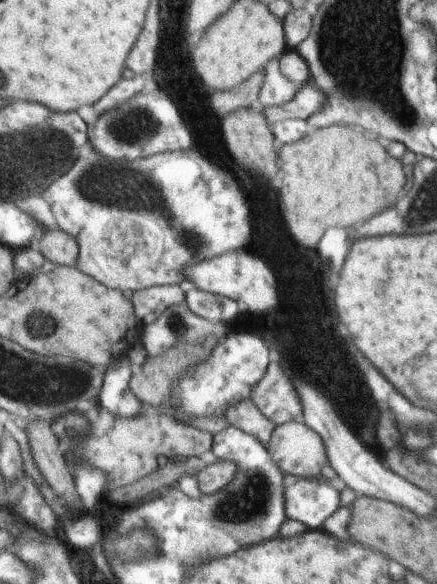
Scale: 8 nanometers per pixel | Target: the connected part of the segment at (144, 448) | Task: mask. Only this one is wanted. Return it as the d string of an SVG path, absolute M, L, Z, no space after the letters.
M148 407L143 415L132 418L114 418L105 408L94 408L86 416L92 424L92 432L86 442L80 442L84 446L80 446L76 454L84 456L90 464L112 474L116 478L115 486L136 484L136 480L144 476L144 472L156 472L161 464L175 459L175 456L192 458L208 450L213 451L211 432L180 422L172 413L155 407Z

